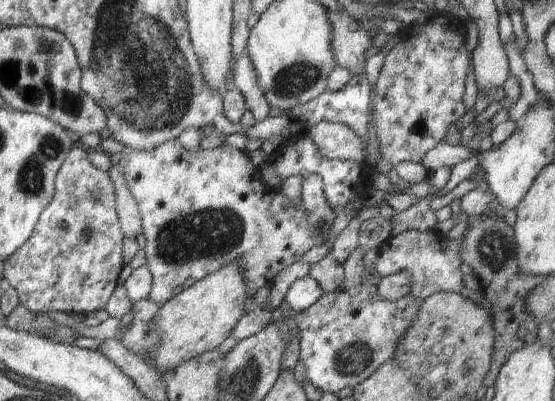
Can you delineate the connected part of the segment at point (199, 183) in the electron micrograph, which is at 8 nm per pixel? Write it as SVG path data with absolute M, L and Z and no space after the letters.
M175 138L149 151L126 150L117 156L116 162L122 167L140 209L146 239L146 266L152 273L152 288L147 298L155 303L165 304L171 298L171 291L181 287L187 279L197 282L224 265L235 264L246 279L248 300L244 314L248 314L255 306L254 294L258 289L272 285L275 275L301 261L310 249L327 243L331 234L330 227L329 232L316 238L302 203L291 201L279 190L265 186L261 182L261 168L253 166L244 150L227 143L190 152Z

